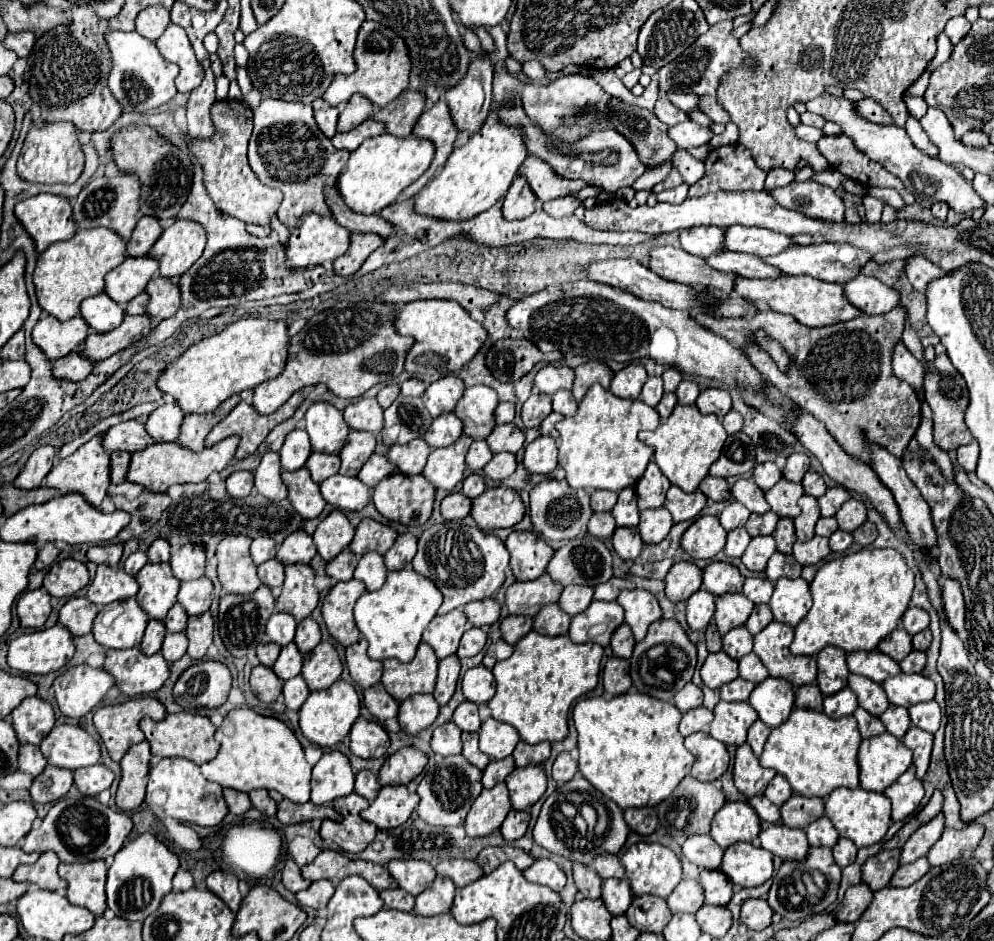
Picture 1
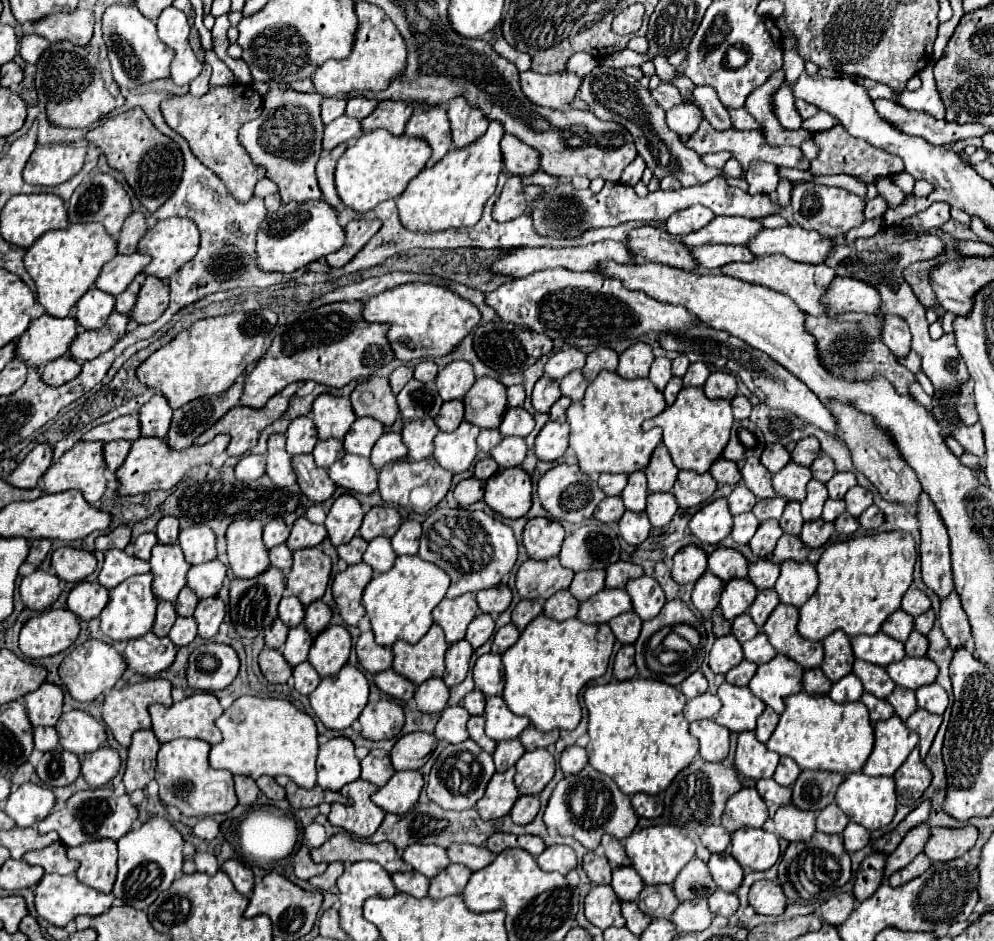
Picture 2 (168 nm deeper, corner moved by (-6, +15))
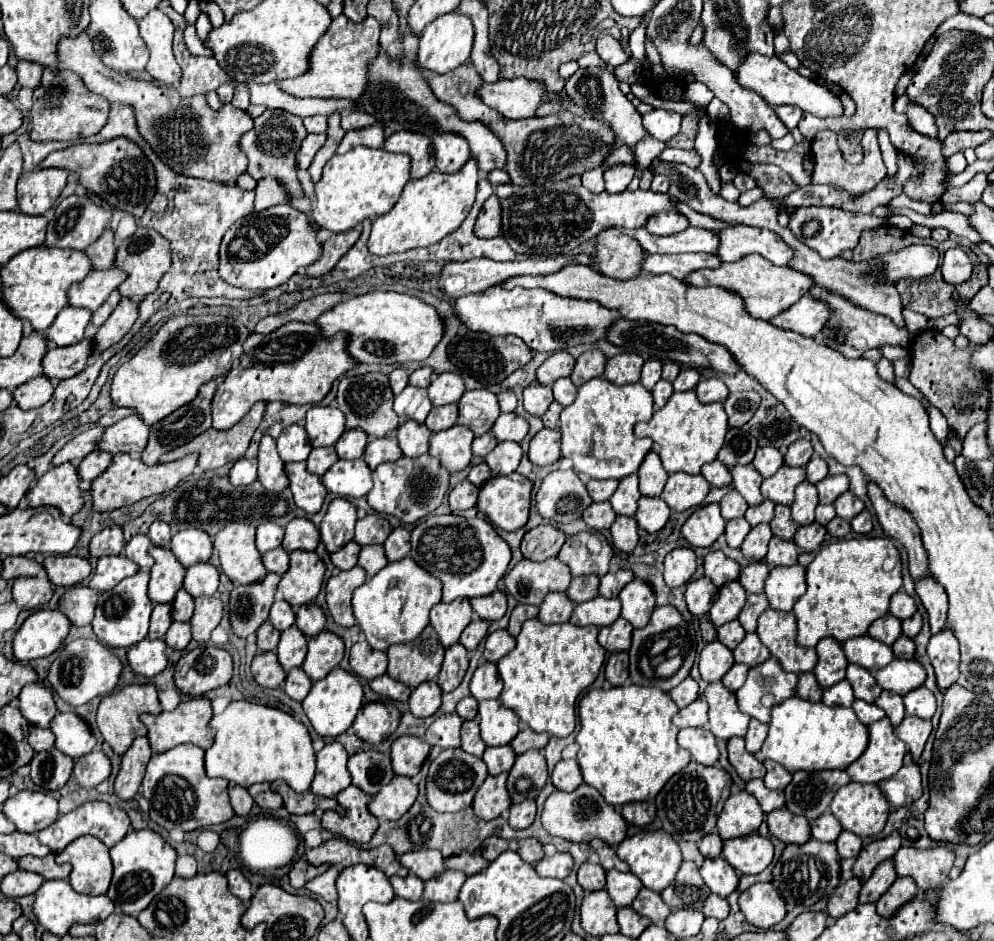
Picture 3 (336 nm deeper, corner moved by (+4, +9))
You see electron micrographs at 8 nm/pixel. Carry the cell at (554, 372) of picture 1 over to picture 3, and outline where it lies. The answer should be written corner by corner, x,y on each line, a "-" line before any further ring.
553,352
539,368
537,368
537,382
551,386
555,380
569,376
575,366
575,358
569,352

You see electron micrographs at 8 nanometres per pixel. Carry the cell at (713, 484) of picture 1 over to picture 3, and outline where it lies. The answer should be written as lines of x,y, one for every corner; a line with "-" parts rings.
713,460
709,464
705,464
701,468
701,474
703,478
715,486
715,488
729,488
731,486
731,472
727,466
723,466
719,460

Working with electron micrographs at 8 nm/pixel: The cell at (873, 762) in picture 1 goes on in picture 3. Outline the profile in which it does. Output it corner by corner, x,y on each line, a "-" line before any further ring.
885,716
879,722
869,726
869,744
867,750
847,768
851,780
857,782
881,782
891,778
903,762
905,742
901,742
889,718

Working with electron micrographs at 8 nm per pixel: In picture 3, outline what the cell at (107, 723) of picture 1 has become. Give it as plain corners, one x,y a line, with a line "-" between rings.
133,684
133,686
127,686
119,692
113,692
113,694
107,694
99,708
97,708
97,726
105,738
105,742
113,748
115,754
123,754
131,742
137,738
137,736
145,736
147,734
147,728
139,722
139,714
143,712
153,712
153,714
161,714
161,704
159,704
159,698
157,698
157,688
153,684

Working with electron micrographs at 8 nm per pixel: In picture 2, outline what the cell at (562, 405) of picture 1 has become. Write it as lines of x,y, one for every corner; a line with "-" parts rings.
579,370
569,372
565,378
559,380
559,384
561,384
563,396
567,396
571,400
581,400
585,394
585,388
587,388
587,380
583,378
583,374

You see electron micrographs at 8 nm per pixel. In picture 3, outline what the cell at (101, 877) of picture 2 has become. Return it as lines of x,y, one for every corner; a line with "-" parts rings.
81,836
63,852
55,854
55,862
69,862
73,866
69,882
77,892
89,896
107,892
111,882
111,858
109,848
101,840
93,836

